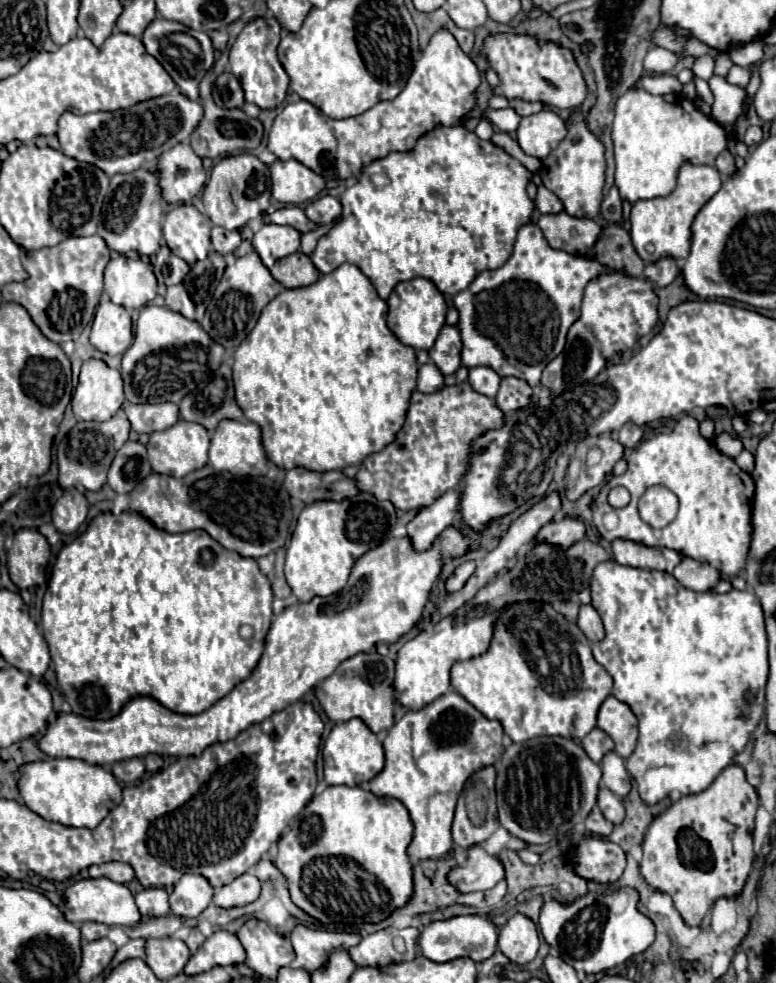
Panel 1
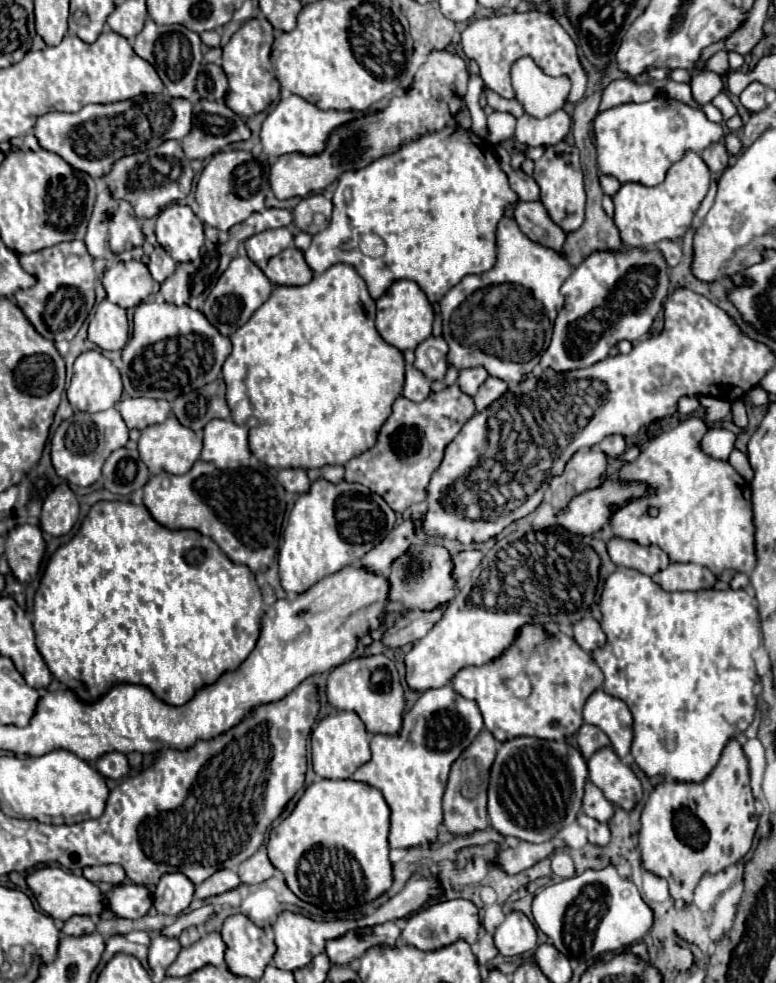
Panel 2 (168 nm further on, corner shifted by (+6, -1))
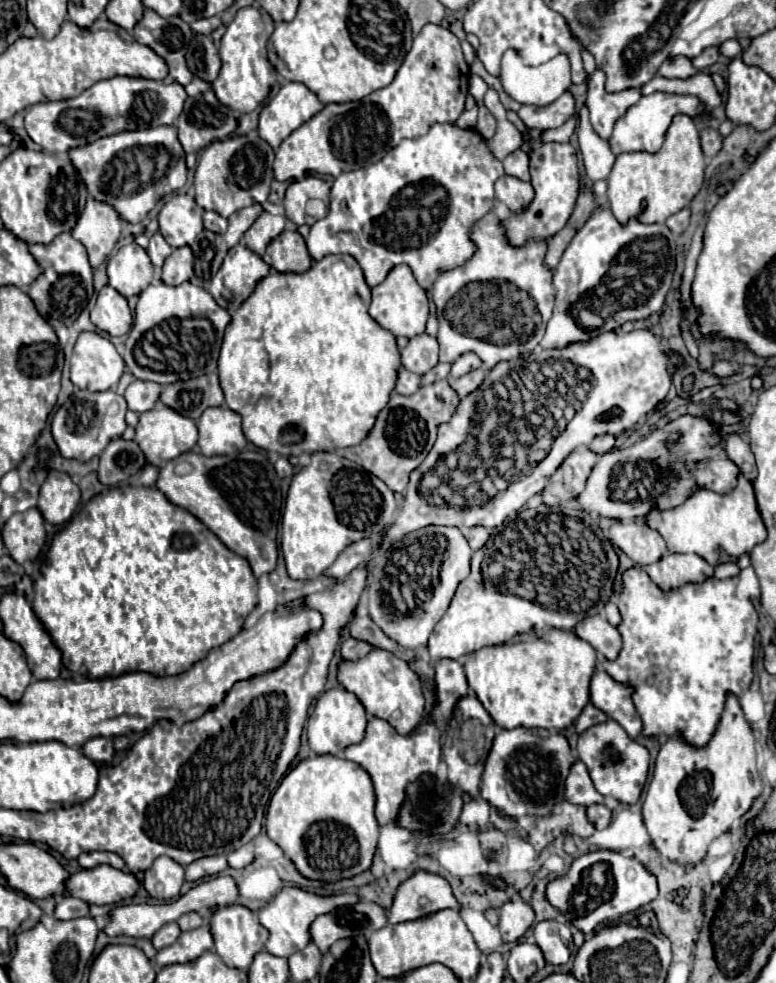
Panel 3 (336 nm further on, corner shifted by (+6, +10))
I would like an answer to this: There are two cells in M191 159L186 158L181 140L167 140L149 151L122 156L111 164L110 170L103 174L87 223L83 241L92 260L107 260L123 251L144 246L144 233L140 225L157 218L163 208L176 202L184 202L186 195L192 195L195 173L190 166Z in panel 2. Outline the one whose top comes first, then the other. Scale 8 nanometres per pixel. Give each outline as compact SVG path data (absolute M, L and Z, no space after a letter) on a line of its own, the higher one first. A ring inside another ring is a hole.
M167 140L160 146L154 146L149 151L122 156L111 164L110 170L103 174L102 185L110 191L113 199L130 203L134 215L146 222L157 218L163 208L176 202L184 202L186 195L192 195L195 173L190 166L191 159L186 158L182 150L181 140Z
M98 187L97 199L95 199L90 222L87 223L86 236L83 239L88 254L91 255L92 260L107 260L120 255L123 251L146 245L140 225L143 225L143 222L134 215L130 203L113 199L107 188Z

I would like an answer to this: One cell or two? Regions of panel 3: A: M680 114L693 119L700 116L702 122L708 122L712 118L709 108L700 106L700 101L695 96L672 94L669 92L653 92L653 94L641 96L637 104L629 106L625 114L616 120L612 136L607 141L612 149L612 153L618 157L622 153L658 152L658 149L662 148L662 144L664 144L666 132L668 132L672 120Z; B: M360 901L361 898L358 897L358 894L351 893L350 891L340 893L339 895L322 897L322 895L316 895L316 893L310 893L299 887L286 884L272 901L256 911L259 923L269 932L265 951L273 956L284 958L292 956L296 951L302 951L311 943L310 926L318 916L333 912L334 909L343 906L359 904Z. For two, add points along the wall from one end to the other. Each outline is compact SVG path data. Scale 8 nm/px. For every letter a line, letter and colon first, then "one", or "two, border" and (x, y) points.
A: one
B: one

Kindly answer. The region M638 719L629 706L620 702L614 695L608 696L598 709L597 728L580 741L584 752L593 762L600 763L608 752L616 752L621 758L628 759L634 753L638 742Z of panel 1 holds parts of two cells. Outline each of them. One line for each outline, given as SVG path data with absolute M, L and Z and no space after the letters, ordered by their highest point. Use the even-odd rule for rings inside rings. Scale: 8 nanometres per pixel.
M614 695L608 696L598 709L597 728L604 730L614 741L614 751L628 759L638 742L638 719L629 706Z
M600 728L592 729L580 743L588 757L597 763L602 761L605 754L614 751L614 741Z

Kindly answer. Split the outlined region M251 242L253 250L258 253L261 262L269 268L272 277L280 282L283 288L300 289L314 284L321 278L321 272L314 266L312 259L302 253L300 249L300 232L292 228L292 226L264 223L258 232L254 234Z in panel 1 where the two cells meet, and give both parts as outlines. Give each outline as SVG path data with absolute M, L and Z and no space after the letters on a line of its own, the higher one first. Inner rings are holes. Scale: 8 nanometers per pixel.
M264 223L254 234L251 242L253 250L258 253L261 262L269 269L280 258L301 251L300 232L286 224Z
M302 251L280 258L269 271L285 289L300 289L310 286L321 278L321 272L314 266L312 259Z

